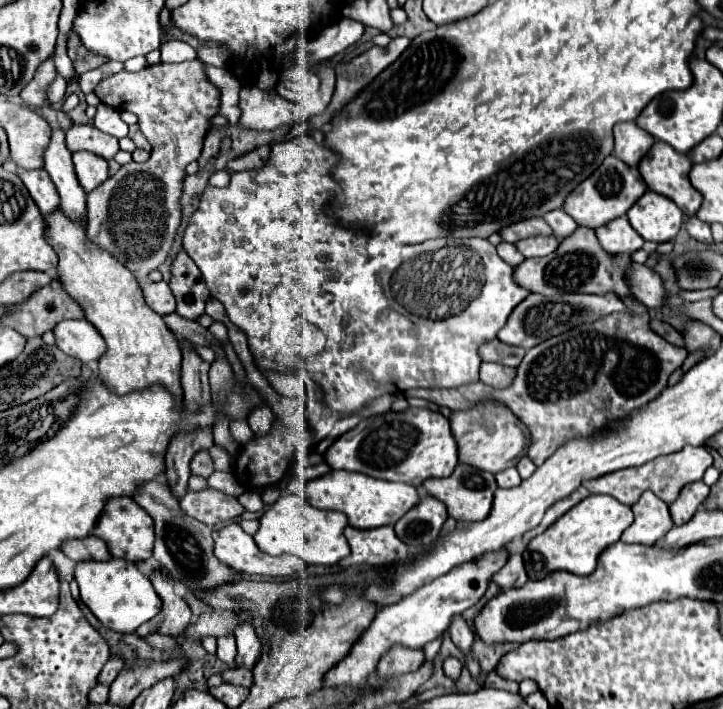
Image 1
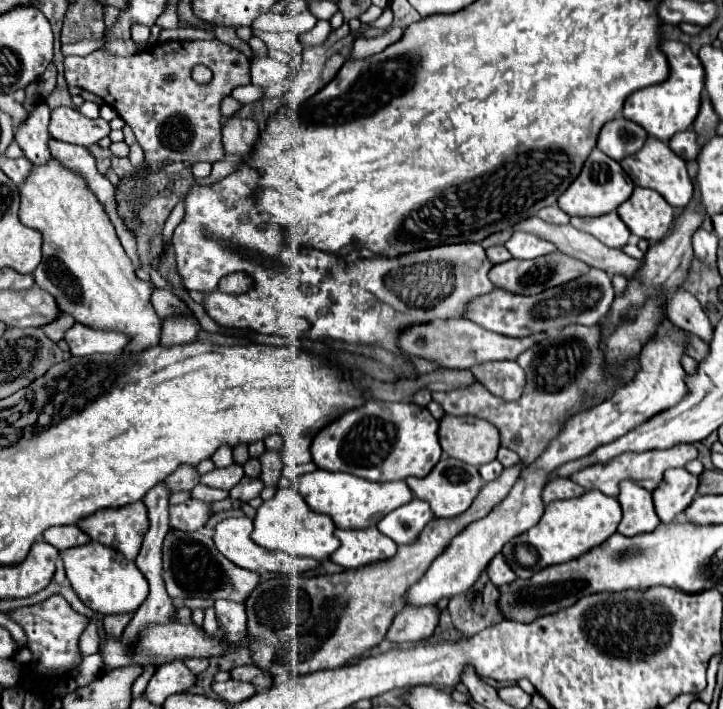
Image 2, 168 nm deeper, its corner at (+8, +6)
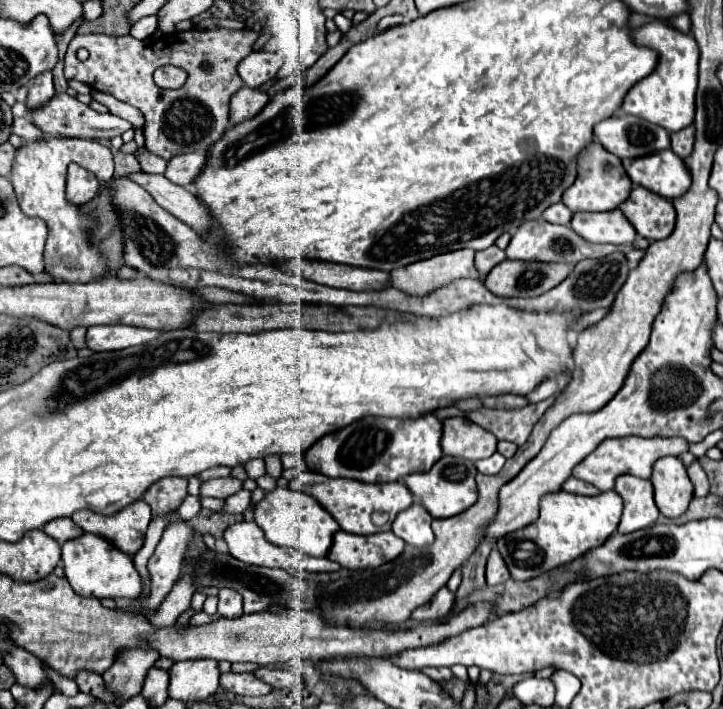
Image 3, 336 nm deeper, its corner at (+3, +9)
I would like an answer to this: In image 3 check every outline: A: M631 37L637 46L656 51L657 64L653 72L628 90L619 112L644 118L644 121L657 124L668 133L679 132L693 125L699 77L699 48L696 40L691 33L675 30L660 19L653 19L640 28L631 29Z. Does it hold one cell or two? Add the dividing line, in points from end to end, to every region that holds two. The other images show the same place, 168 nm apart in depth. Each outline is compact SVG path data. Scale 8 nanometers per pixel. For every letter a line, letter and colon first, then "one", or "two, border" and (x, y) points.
A: one

